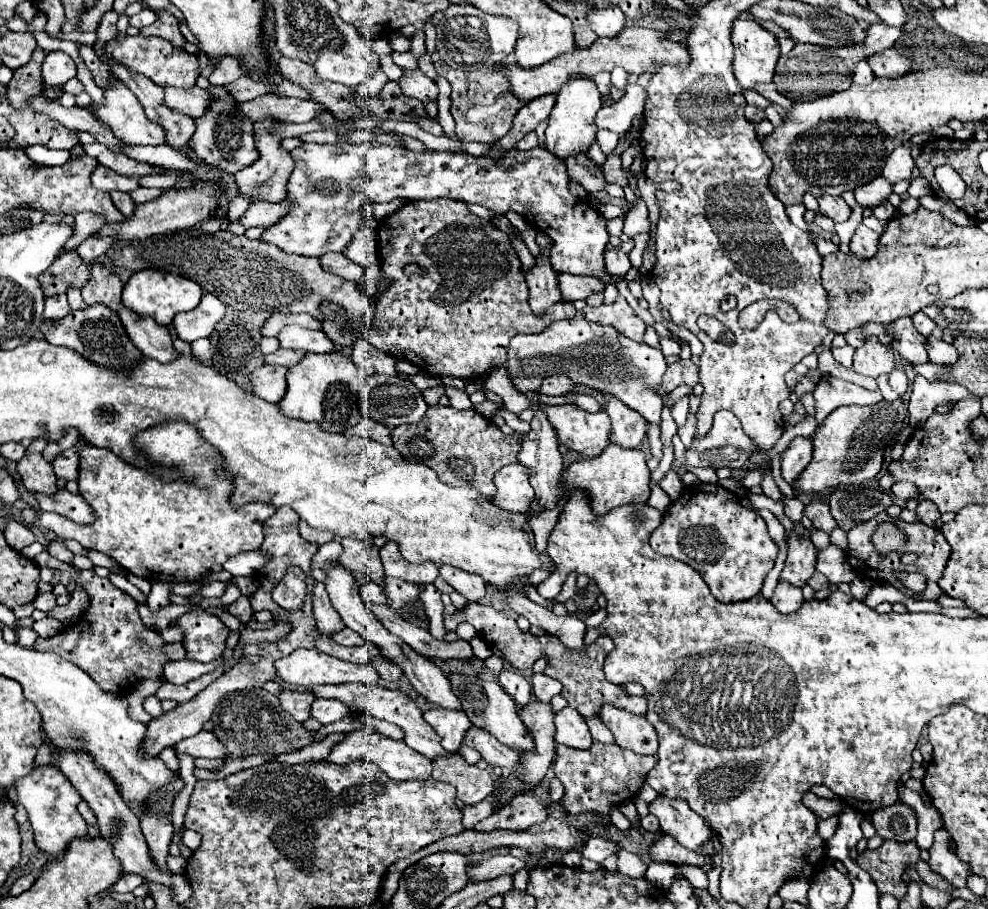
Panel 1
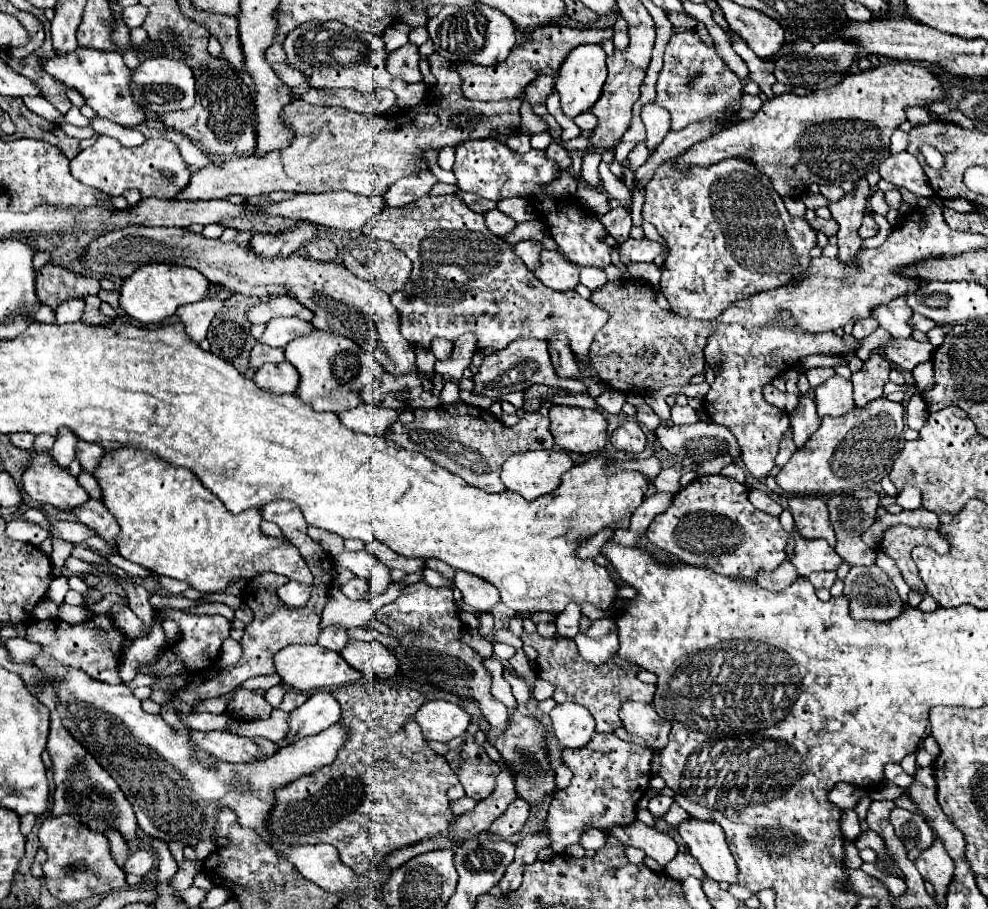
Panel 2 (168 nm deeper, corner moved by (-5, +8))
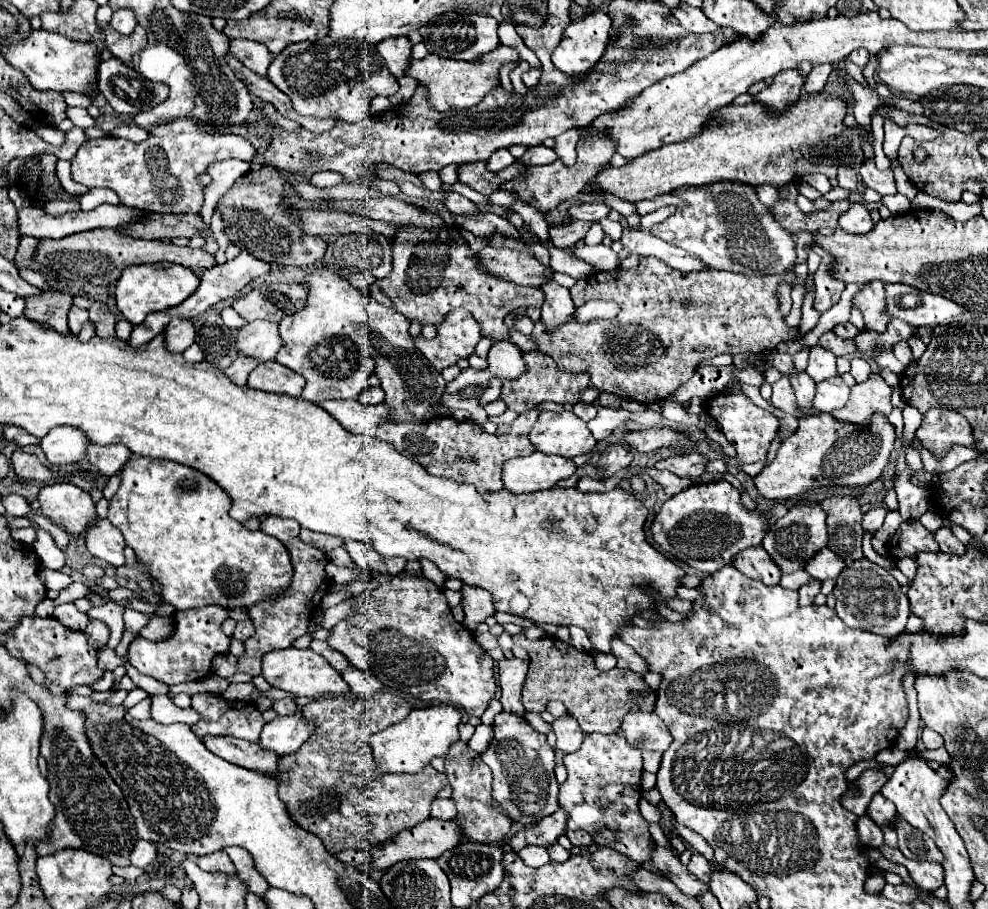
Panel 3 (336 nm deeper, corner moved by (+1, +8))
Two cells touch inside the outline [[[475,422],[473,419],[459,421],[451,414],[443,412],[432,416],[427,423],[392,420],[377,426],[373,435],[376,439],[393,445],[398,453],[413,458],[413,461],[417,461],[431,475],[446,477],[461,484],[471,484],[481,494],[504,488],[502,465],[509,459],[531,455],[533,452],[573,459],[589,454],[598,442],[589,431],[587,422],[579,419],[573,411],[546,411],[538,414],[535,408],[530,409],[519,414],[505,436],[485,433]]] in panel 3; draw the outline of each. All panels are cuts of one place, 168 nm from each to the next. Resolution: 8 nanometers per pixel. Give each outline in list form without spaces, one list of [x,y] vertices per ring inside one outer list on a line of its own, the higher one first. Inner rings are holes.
[[[530,409],[519,414],[505,436],[497,436],[485,433],[473,419],[459,421],[451,414],[443,412],[438,416],[432,416],[427,423],[392,420],[377,426],[373,435],[376,439],[393,445],[398,453],[413,458],[413,461],[417,461],[417,464],[431,475],[446,477],[461,484],[471,484],[484,494],[504,488],[502,465],[505,461],[536,452],[533,442],[529,439],[529,433],[537,418],[537,410]]]
[[[566,410],[538,414],[529,439],[536,452],[569,459],[589,454],[598,442],[589,431],[587,422],[579,419],[573,411]]]

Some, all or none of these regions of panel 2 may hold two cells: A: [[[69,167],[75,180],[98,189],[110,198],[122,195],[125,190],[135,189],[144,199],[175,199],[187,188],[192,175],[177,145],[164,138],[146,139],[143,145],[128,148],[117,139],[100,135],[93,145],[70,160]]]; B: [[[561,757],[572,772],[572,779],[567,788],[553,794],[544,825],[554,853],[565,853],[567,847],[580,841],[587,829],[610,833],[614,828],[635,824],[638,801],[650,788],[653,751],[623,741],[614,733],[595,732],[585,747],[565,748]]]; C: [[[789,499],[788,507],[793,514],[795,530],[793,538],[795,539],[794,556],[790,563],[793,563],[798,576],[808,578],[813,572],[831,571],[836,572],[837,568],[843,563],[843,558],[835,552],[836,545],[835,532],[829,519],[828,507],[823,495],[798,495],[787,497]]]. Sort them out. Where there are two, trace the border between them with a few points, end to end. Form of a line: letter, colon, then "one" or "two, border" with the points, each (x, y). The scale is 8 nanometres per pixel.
A: one
B: one
C: two, border (795, 529), (804, 539), (825, 539), (833, 546)

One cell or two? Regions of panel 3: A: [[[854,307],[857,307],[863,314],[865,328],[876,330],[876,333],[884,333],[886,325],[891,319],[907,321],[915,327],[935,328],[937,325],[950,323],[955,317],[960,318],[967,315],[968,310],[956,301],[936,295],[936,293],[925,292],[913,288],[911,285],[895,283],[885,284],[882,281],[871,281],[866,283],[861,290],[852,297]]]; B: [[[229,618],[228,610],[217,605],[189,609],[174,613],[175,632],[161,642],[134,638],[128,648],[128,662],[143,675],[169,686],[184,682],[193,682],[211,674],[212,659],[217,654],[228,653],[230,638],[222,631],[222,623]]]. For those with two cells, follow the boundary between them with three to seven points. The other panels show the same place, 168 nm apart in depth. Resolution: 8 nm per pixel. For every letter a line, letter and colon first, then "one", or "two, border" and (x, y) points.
A: two, border (885, 284), (885, 310), (893, 317)
B: one

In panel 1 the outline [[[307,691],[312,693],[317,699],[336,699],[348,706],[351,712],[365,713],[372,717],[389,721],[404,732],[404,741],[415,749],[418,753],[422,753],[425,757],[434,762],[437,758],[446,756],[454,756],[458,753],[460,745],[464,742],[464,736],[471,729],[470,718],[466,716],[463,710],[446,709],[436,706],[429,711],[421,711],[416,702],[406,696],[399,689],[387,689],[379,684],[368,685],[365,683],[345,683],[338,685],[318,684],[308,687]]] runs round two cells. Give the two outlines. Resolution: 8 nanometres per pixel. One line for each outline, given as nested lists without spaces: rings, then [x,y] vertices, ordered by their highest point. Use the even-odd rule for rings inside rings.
[[[345,683],[338,685],[312,685],[308,687],[307,691],[312,693],[313,697],[317,697],[317,699],[336,699],[337,701],[342,701],[342,703],[348,706],[351,712],[369,714],[372,717],[389,721],[401,727],[404,732],[404,741],[406,744],[410,748],[415,749],[415,751],[418,751],[418,753],[422,753],[422,755],[428,757],[432,762],[437,760],[437,758],[455,755],[455,752],[450,752],[446,748],[443,748],[438,733],[424,720],[423,711],[419,709],[412,698],[406,696],[399,689],[387,689],[379,684]]]
[[[436,706],[423,713],[424,720],[441,738],[443,748],[447,751],[458,753],[464,736],[471,729],[470,718],[463,710],[446,709]]]

